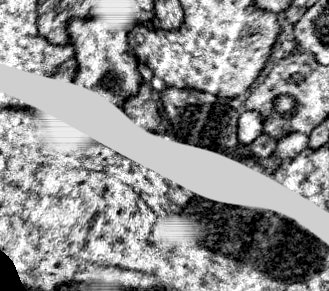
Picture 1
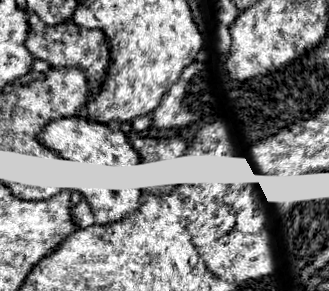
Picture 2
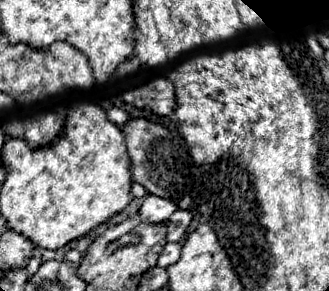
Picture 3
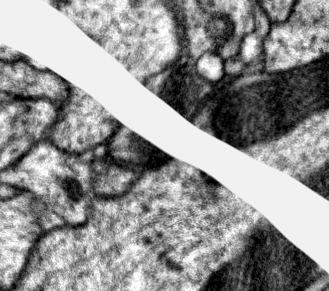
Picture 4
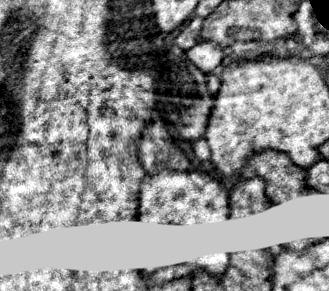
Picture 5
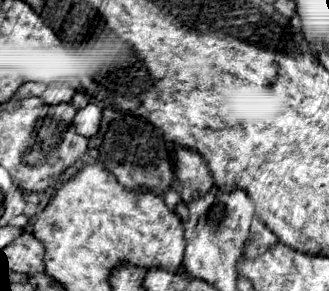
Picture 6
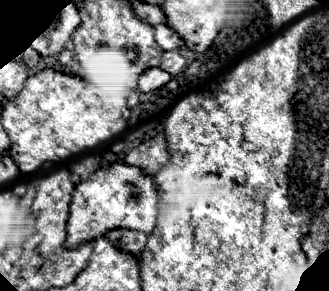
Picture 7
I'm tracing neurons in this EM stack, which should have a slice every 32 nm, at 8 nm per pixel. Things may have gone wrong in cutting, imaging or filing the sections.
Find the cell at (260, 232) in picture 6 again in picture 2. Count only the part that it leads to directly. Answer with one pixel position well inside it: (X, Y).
(84, 216)

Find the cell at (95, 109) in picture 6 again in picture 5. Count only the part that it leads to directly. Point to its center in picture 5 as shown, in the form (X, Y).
(205, 55)

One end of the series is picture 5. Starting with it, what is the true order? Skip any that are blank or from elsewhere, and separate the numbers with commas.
5, 3, 2, 7, 1, 4, 6

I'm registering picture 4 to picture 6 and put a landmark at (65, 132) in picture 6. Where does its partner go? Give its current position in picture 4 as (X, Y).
(212, 43)

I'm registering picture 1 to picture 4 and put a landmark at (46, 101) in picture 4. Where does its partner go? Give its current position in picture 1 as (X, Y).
(150, 4)

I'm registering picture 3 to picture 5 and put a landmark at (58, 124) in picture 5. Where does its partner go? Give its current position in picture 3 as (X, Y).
(253, 71)

